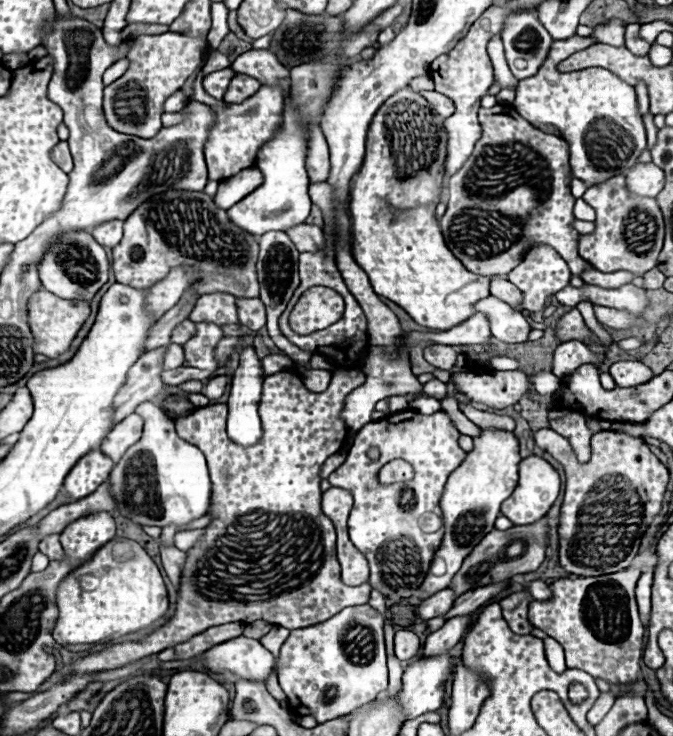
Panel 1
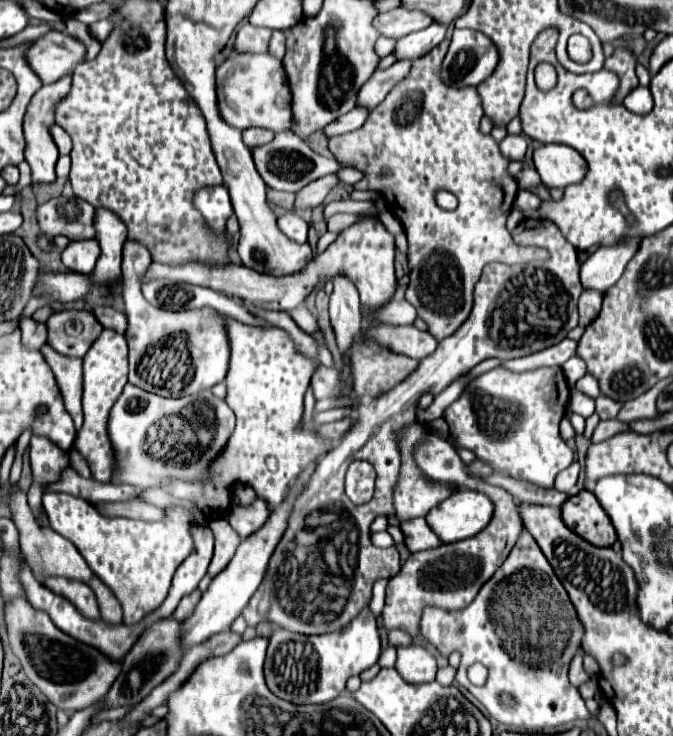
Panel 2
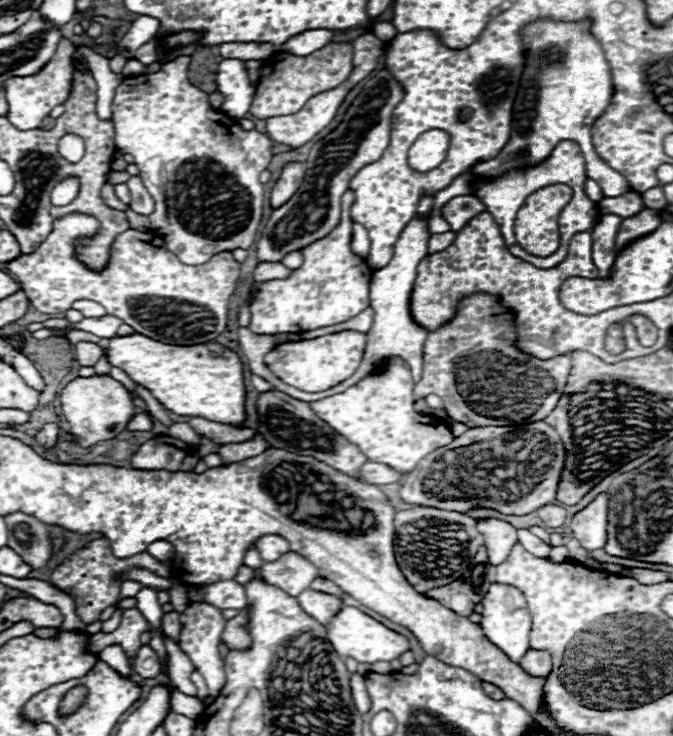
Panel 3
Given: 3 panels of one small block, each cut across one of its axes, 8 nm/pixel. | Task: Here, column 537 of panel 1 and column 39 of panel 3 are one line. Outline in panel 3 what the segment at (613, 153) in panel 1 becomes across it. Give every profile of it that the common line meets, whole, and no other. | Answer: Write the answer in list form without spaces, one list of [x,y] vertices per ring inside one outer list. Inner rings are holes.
[[[62,38],[58,44],[58,52],[54,54],[54,60],[50,60],[50,64],[46,64],[46,68],[40,74],[6,80],[6,84],[4,84],[4,92],[6,92],[6,100],[8,100],[6,118],[10,120],[10,124],[14,124],[20,130],[40,128],[42,120],[50,114],[50,110],[56,104],[64,104],[68,100],[70,90],[72,90],[72,80],[74,80],[74,70],[72,70],[74,52],[76,52],[76,48],[72,46],[72,42]]]

